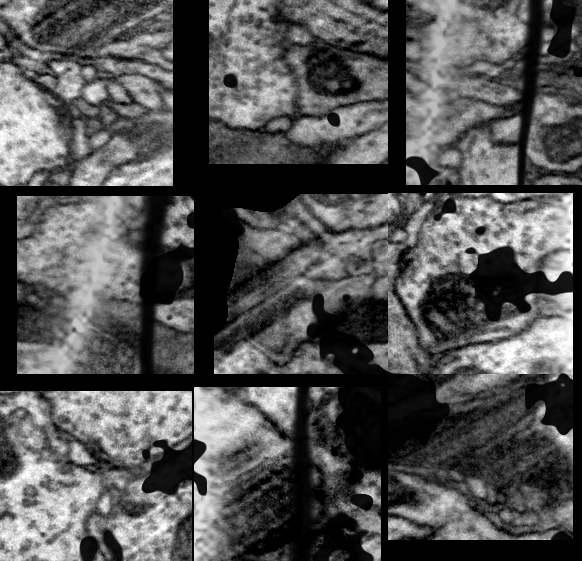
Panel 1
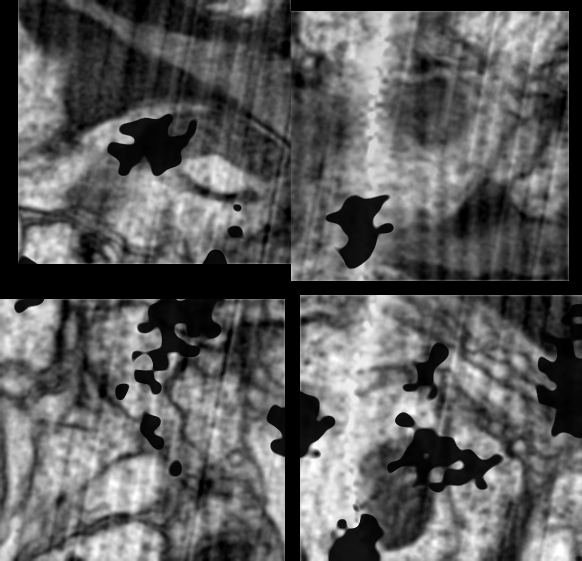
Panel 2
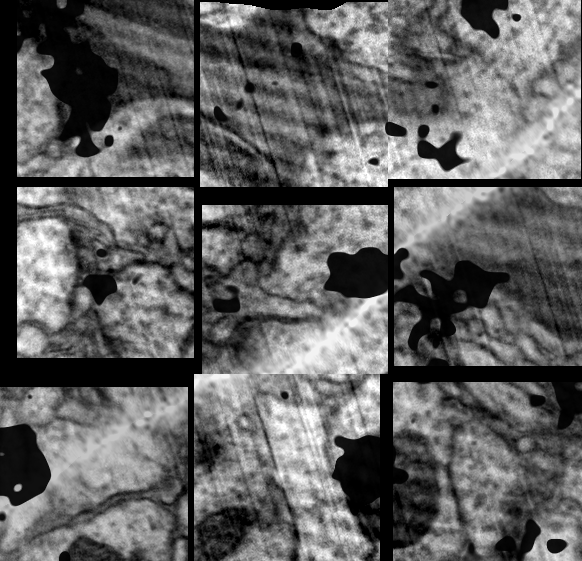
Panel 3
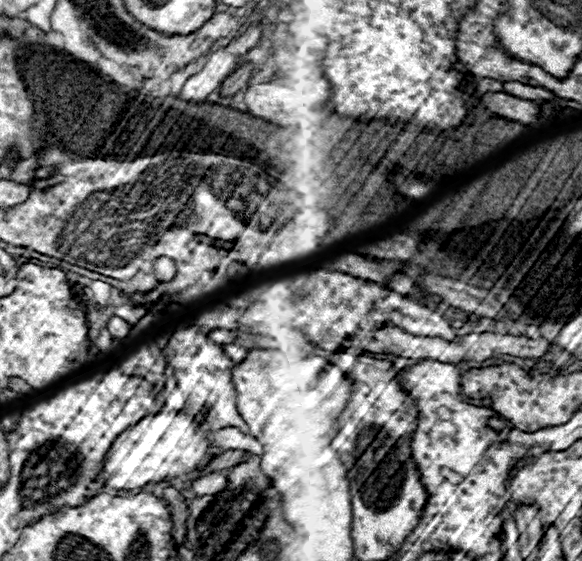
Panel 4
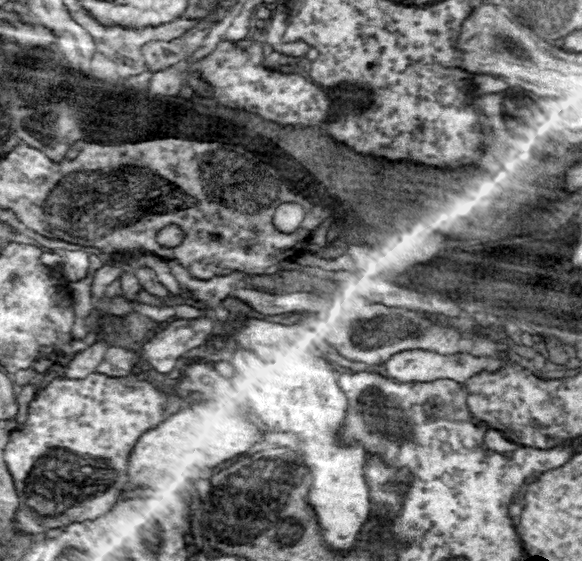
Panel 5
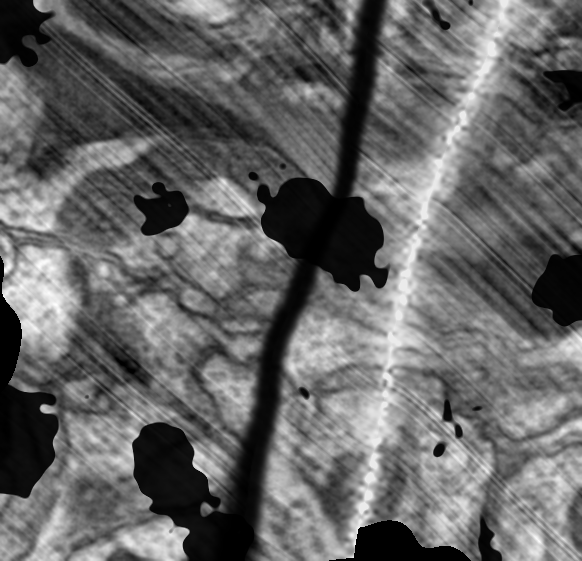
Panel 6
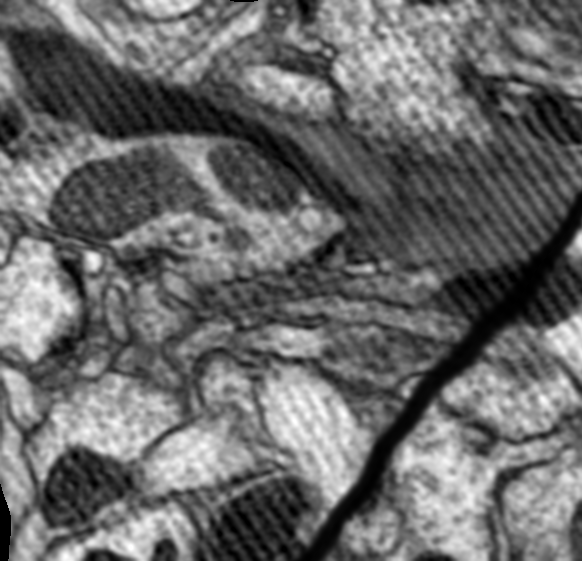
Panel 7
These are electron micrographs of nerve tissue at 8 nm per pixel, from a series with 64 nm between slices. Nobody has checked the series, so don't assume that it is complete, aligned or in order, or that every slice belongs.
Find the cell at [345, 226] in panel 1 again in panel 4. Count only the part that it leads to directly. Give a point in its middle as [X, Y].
[190, 5]

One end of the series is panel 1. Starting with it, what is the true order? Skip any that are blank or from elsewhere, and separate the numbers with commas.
1, 5, 7, 4, 6, 2, 3

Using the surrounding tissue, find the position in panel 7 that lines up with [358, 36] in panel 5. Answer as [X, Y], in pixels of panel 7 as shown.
[376, 35]

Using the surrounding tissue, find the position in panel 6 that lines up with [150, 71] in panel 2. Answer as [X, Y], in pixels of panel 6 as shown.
[150, 92]

